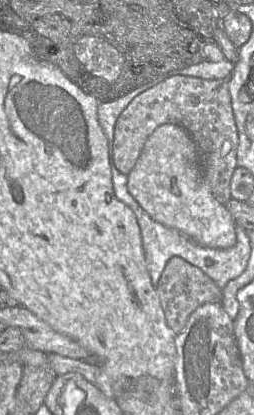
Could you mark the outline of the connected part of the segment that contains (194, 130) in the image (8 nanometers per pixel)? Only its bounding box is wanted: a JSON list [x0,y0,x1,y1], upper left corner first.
[113,76,238,204]

